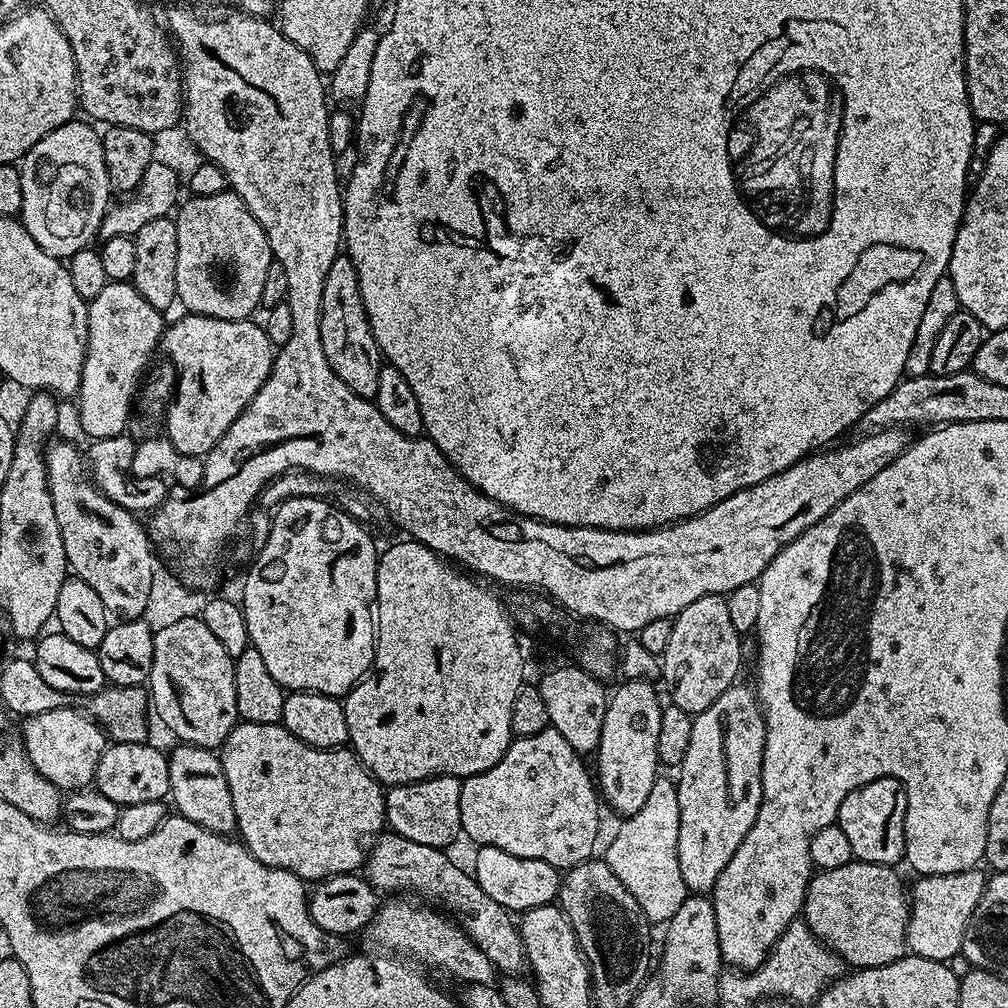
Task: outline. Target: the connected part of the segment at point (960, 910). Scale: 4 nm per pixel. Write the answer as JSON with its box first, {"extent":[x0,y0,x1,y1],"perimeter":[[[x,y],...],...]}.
{"extent":[907,867,986,962],"perimeter":[[[975,867],[958,874],[920,876],[917,884],[911,885],[907,947],[911,955],[945,962],[951,961],[951,956],[961,955],[966,926],[984,893],[986,876],[980,871]]]}

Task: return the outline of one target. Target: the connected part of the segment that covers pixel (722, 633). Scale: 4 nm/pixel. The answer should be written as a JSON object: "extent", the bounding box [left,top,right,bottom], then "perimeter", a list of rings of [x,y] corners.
{"extent":[662,596,742,714],"perimeter":[[[703,596],[698,598],[698,602],[690,602],[690,606],[686,606],[686,610],[679,612],[672,620],[670,642],[662,657],[662,680],[668,683],[667,699],[693,714],[718,702],[723,692],[737,683],[739,676],[736,675],[740,672],[740,640],[742,634],[734,630],[730,623],[724,596]]]}

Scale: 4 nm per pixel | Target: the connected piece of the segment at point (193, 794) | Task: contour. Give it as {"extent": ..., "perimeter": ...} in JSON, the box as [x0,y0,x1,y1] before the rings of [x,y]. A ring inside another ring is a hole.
{"extent":[167,742,236,834],"perimeter":[[[183,742],[167,753],[170,770],[170,804],[179,815],[211,832],[232,834],[236,832],[234,802],[230,798],[230,786],[224,777],[219,755],[211,748],[199,748]]]}

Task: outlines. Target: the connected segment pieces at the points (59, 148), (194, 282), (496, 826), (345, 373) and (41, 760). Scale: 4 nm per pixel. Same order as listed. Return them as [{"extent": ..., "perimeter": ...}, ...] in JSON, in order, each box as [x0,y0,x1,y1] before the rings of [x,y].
[{"extent":[19,118,112,260],"perimeter":[[[73,118],[60,127],[56,127],[50,134],[24,153],[19,163],[22,174],[22,210],[20,221],[34,242],[45,250],[51,257],[67,260],[78,250],[87,247],[97,237],[101,220],[110,207],[112,187],[109,182],[109,172],[106,170],[105,148],[103,135],[96,132],[91,123]]]},{"extent":[174,190,274,320],"perimeter":[[[225,190],[218,194],[192,196],[179,205],[174,219],[178,230],[178,286],[177,301],[185,304],[194,316],[209,316],[223,320],[247,320],[255,308],[261,307],[262,285],[266,282],[266,270],[274,263],[274,257],[262,226],[250,214],[246,202],[237,192]]]},{"extent":[461,726,602,870],"perimeter":[[[551,726],[533,736],[513,739],[504,757],[490,770],[469,776],[461,783],[461,833],[468,835],[473,845],[498,846],[498,850],[518,854],[518,858],[550,862],[558,870],[593,859],[592,851],[600,836],[602,800],[589,765],[587,768],[580,760],[581,753],[573,750],[570,742]]]},{"extent":[322,254,382,398],"perimeter":[[[341,254],[336,257],[334,266],[322,286],[322,350],[326,350],[326,362],[354,390],[354,394],[374,398],[378,394],[378,374],[382,367],[380,348],[370,330],[368,315],[362,302],[362,290],[354,262]]]},{"extent":[22,706,106,790],"perimeter":[[[75,706],[46,710],[46,714],[27,717],[22,724],[22,743],[29,764],[61,790],[87,789],[96,779],[98,762],[106,747],[104,729],[81,709],[80,712]]]}]

